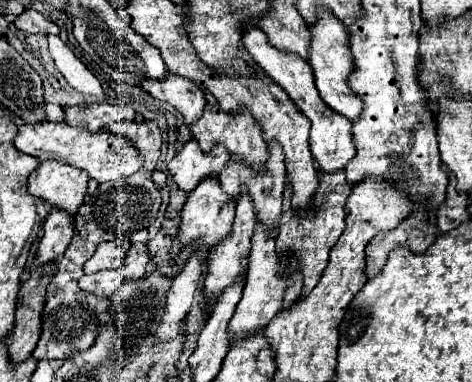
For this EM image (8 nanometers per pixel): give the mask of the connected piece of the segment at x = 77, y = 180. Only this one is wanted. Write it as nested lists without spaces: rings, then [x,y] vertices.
[[[48,159],[42,161],[40,167],[30,175],[28,189],[32,195],[48,201],[52,207],[66,209],[74,215],[84,203],[88,179],[90,177],[86,171]]]

